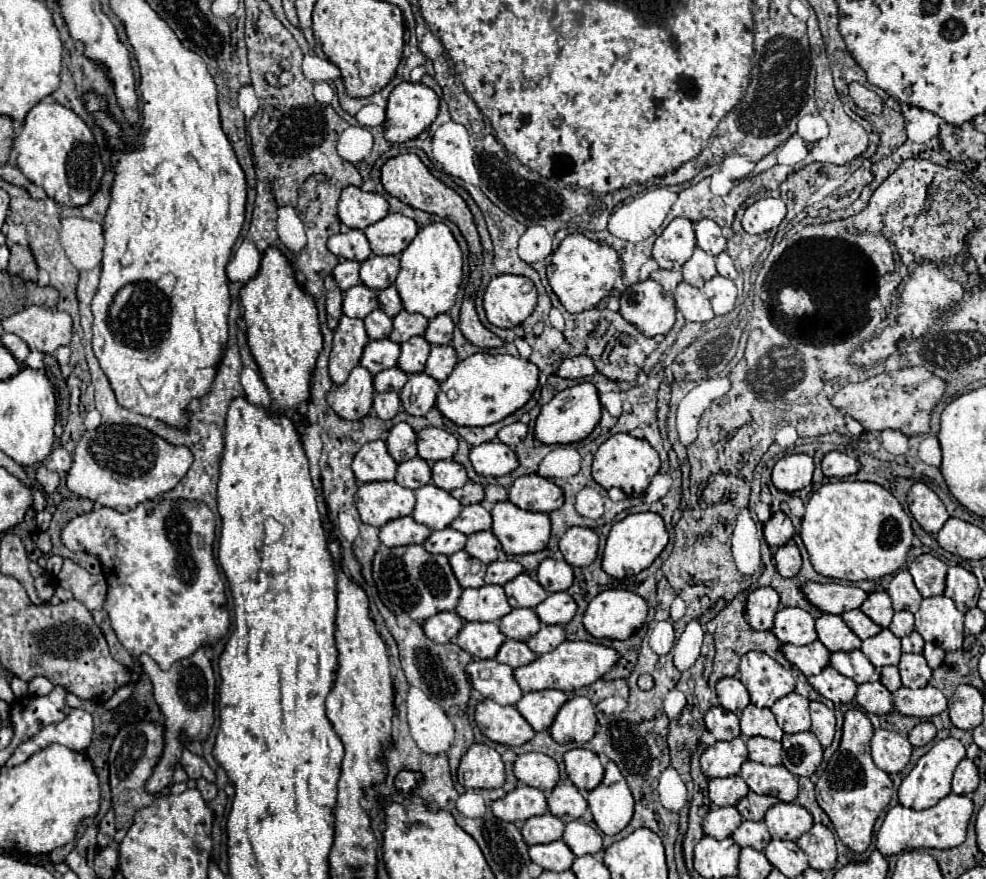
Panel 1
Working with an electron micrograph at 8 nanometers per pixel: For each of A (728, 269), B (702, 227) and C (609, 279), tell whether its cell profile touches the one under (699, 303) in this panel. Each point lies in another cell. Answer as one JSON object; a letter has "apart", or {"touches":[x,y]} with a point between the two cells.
{"A":"apart","B":"apart","C":"apart"}

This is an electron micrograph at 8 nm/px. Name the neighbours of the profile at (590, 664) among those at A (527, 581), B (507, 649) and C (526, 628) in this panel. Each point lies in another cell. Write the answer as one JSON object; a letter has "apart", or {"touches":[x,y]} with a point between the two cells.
{"A":"apart","B":{"touches":[526,664]},"C":"apart"}

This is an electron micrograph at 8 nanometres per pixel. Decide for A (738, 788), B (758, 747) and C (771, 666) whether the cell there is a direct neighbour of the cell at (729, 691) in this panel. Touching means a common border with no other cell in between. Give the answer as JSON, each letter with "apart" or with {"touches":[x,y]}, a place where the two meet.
{"A":"apart","B":"apart","C":{"touches":[744,686]}}

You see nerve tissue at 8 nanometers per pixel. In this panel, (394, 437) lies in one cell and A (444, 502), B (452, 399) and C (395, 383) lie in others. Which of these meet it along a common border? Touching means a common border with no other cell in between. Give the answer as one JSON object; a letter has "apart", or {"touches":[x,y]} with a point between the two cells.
{"A":"apart","B":"apart","C":"apart"}

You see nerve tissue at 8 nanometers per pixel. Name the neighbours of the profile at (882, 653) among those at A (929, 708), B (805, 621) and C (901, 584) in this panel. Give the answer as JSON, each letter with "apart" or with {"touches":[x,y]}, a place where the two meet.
{"A":"apart","B":"apart","C":"apart"}

